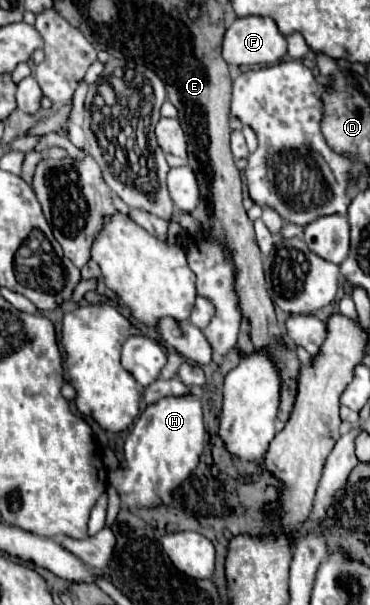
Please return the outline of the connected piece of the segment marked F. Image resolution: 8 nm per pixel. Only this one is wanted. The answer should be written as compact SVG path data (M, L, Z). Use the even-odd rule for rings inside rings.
M243 16L235 18L225 32L223 40L223 58L227 64L237 66L255 66L255 64L275 64L287 54L287 38L279 32L273 18L265 16Z

